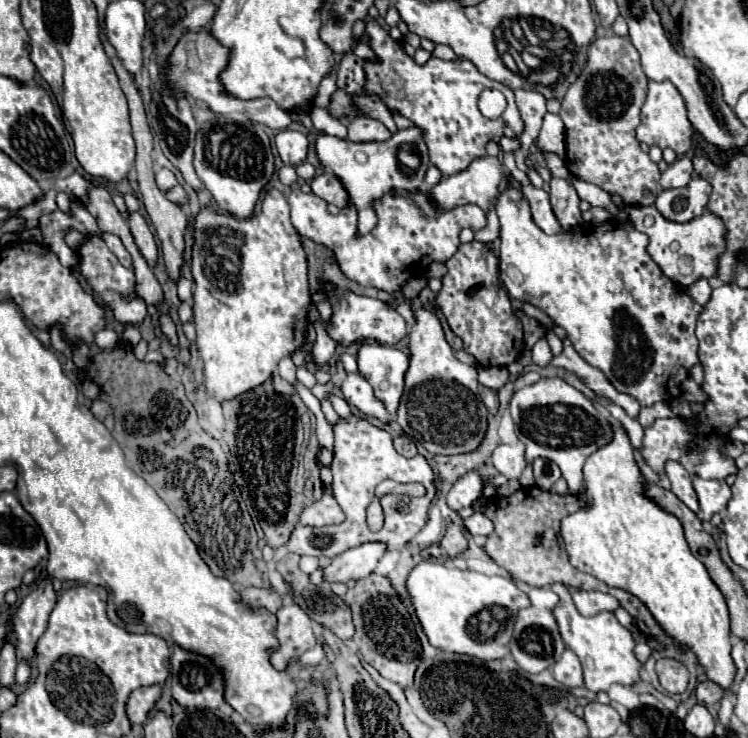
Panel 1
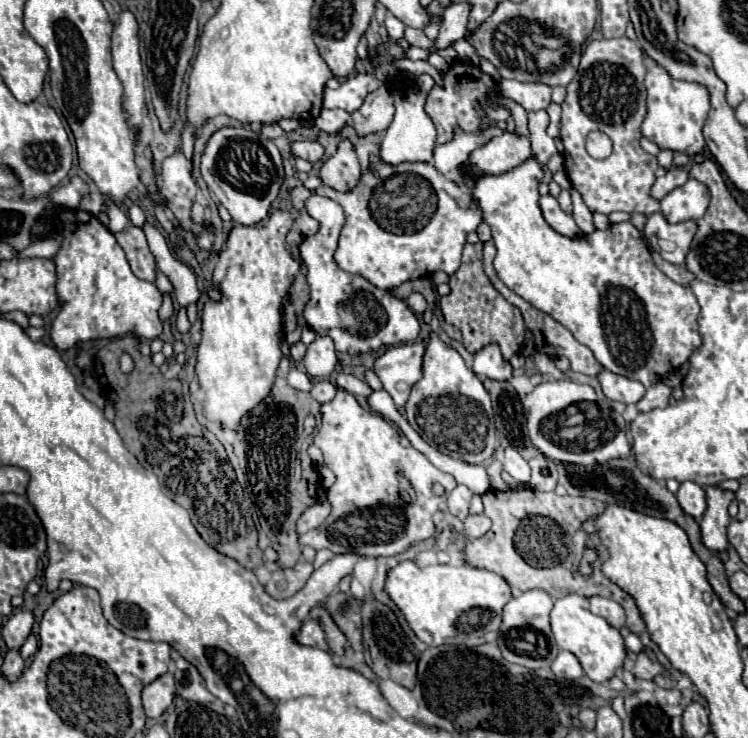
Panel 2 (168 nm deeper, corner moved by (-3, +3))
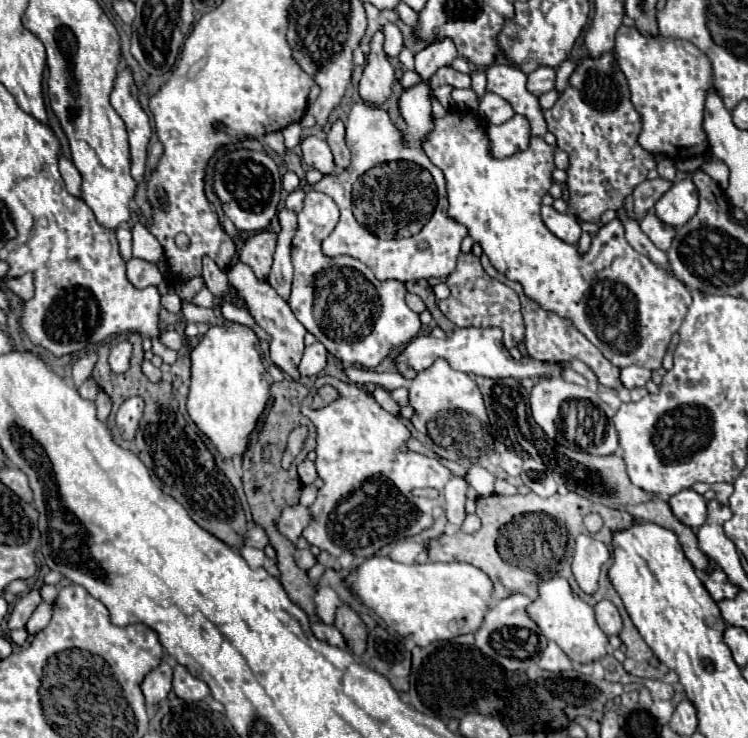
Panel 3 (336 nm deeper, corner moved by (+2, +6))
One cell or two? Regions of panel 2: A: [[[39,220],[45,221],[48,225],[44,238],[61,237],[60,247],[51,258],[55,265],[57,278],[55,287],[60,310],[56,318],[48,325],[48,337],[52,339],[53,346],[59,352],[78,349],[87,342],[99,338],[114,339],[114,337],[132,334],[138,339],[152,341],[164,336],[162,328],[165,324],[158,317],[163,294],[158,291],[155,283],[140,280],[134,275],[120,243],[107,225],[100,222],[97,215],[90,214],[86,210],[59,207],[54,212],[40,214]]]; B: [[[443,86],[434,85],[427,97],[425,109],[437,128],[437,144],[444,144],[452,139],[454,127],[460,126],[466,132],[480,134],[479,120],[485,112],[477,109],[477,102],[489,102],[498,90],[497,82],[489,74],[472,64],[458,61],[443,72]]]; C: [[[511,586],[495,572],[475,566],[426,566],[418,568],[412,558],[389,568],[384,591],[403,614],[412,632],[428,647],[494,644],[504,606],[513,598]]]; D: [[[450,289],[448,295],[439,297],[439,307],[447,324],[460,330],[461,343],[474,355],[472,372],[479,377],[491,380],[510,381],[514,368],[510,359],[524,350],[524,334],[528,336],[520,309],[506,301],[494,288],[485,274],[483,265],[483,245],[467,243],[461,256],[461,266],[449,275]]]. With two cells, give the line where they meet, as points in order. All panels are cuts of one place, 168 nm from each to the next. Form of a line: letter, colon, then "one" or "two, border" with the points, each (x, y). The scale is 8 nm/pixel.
A: one
B: one
C: one
D: two, border (473, 354), (480, 347), (494, 342), (502, 356), (508, 361)

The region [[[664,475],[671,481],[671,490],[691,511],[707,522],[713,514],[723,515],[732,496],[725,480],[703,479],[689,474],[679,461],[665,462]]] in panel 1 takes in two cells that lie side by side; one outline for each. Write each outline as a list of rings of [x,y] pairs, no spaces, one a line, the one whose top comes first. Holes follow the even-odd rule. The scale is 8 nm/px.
[[[669,460],[665,462],[664,475],[671,481],[671,490],[680,501],[683,501],[691,511],[700,514],[700,503],[692,485],[692,474],[679,463],[679,461]]]
[[[692,474],[692,485],[700,503],[699,516],[704,522],[715,513],[723,515],[732,496],[731,488],[725,480],[703,479],[697,474]]]

